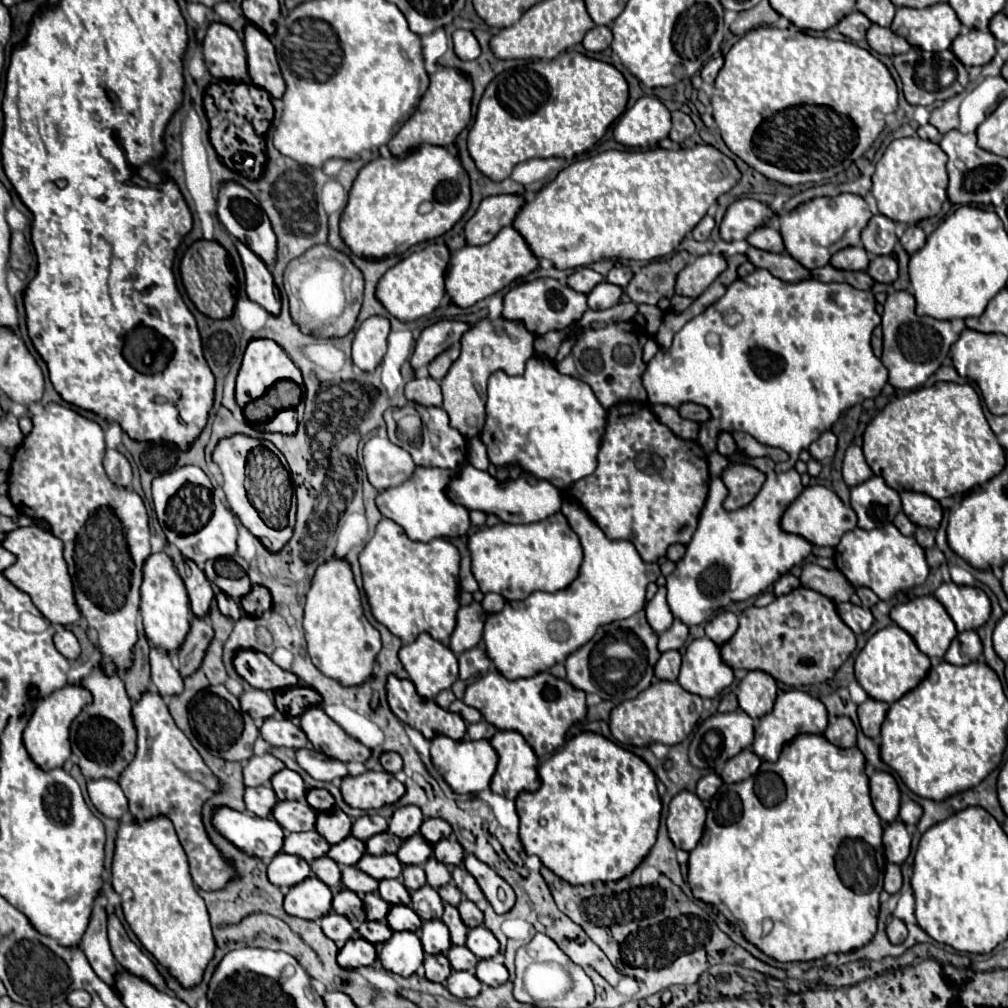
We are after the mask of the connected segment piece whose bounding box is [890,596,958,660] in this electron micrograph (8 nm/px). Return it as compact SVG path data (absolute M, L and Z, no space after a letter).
M920 596L898 604L892 608L890 618L912 636L930 660L942 660L948 644L958 634L952 618L934 596Z

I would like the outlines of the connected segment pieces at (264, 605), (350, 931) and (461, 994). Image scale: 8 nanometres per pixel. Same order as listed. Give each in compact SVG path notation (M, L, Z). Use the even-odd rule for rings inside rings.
M254 584L254 586L252 586L252 592L248 592L248 596L242 598L240 606L242 606L242 610L244 610L248 616L258 618L258 616L262 616L262 612L266 612L266 610L272 608L270 592L268 592L264 586Z
M328 912L328 916L322 916L320 926L322 926L324 934L326 934L330 940L334 940L334 944L336 944L338 948L342 948L342 946L346 944L346 940L350 940L350 938L354 936L354 932L356 932L356 930L352 928L352 924L348 922L348 918L346 918L346 916L340 916L340 914L336 914L336 912Z
M452 972L448 978L446 978L446 988L452 996L464 1000L464 998L474 998L480 994L480 980L474 976L474 972Z

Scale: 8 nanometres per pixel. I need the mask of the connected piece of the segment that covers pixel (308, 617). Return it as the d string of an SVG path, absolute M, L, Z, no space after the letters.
M330 558L316 570L312 588L306 594L304 634L310 660L324 676L338 680L344 686L364 684L372 676L382 642L378 630L364 618L360 592L346 560Z

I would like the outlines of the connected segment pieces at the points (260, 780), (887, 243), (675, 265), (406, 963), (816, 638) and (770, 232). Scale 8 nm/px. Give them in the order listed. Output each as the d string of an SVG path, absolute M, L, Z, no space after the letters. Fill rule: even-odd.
M262 754L262 756L252 756L244 768L242 768L242 776L244 776L244 784L246 786L264 786L270 782L270 778L282 770L284 764L272 756L272 754Z
M874 214L868 226L862 230L862 244L866 252L872 252L876 256L892 254L896 242L896 224L882 214Z
M678 250L668 260L650 262L632 276L624 292L636 304L658 304L662 296L672 298L676 276L688 262L690 262L690 254L686 250Z
M394 932L390 940L382 944L382 950L378 952L378 960L384 970L400 974L400 976L412 976L418 966L424 962L424 950L420 944L420 938L416 932Z
M800 586L764 608L746 608L736 634L720 646L720 654L732 670L762 670L786 686L800 688L830 680L854 648L856 636L840 620L836 604L820 592Z
M760 226L760 228L756 228L746 240L748 240L750 246L760 248L760 250L766 250L766 252L778 252L778 254L784 252L782 236L772 226Z

